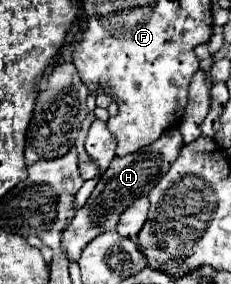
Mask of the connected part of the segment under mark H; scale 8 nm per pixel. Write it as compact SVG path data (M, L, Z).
M175 129L175 133L173 131L163 133L163 137L159 137L159 141L147 145L145 149L139 149L139 151L127 155L127 157L115 157L111 161L107 171L101 173L101 177L97 181L97 187L89 195L87 203L77 211L71 225L63 233L63 247L65 247L67 257L71 261L77 261L81 257L83 247L89 241L93 241L97 235L101 235L105 231L113 231L117 227L121 213L135 199L147 195L151 191L151 187L159 181L159 177L163 177L163 173L167 173L171 163L177 159L177 153L179 153L181 145L183 145L181 133Z

